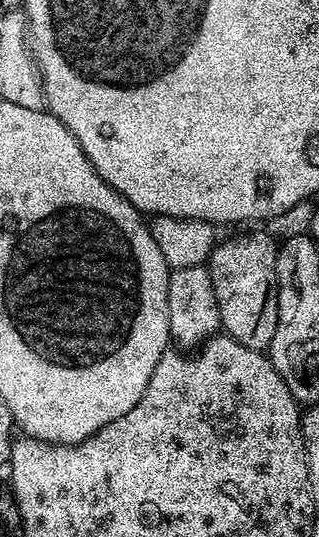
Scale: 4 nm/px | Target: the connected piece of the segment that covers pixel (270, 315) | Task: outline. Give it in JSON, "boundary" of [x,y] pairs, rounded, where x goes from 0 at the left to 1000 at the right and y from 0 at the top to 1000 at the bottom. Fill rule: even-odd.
{"boundary":[[[793,425],[784,436],[743,436],[734,443],[683,449],[652,484],[661,529],[674,529],[674,559],[687,566],[693,615],[749,641],[790,652],[840,654],[862,626],[868,601],[868,460],[856,438],[818,425]]]}

